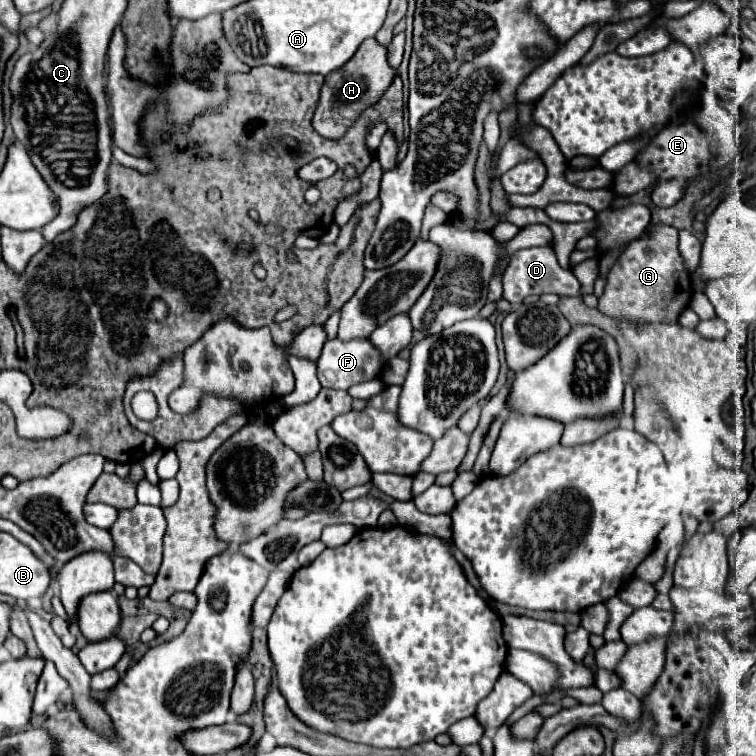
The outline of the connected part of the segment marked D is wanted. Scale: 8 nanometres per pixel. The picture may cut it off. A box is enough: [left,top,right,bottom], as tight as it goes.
[504,247,582,305]

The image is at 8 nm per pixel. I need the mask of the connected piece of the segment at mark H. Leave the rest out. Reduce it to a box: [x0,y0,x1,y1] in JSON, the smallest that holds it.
[312,39,396,139]

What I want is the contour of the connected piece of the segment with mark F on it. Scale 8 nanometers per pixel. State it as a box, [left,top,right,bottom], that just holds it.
[318,339,384,389]

